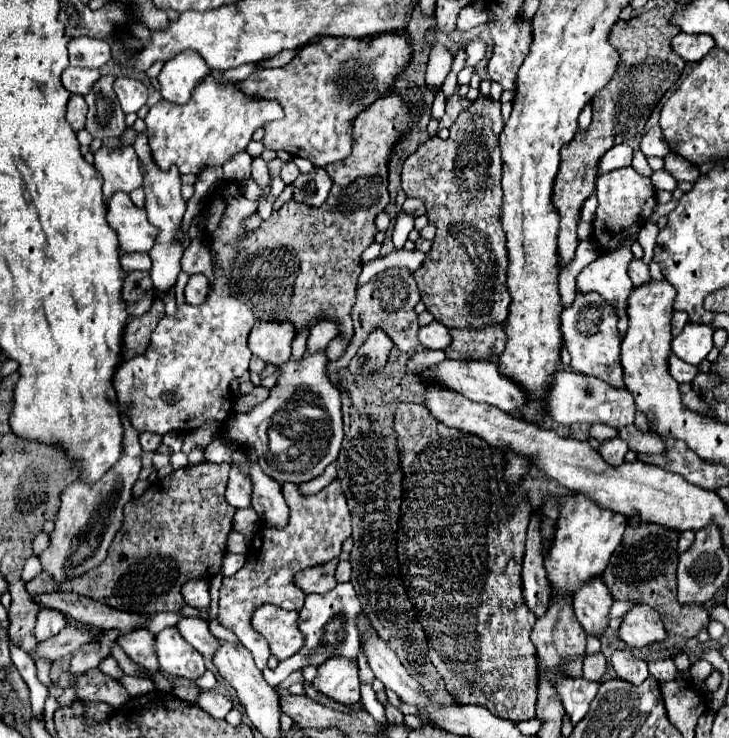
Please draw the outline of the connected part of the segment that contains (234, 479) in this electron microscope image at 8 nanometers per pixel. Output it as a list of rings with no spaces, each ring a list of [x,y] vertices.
[[[238,467],[230,469],[230,479],[228,479],[228,489],[226,489],[226,501],[236,507],[250,507],[250,477],[242,475],[242,471],[238,471]]]

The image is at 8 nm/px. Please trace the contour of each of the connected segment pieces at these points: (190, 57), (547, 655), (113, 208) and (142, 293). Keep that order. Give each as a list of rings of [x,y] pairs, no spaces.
[[[184,51],[178,53],[174,59],[166,61],[158,81],[160,81],[160,93],[166,101],[184,105],[188,103],[192,89],[210,73],[210,67],[196,51]]]
[[[551,594],[550,607],[546,611],[546,615],[542,619],[536,621],[534,629],[532,629],[532,643],[536,647],[536,655],[540,657],[540,663],[550,669],[560,673],[560,663],[568,657],[576,657],[576,655],[586,655],[584,647],[586,647],[586,633],[582,631],[582,627],[578,627],[578,619],[574,619],[574,607],[572,606],[573,596],[570,594]]]
[[[116,193],[108,201],[108,223],[116,229],[124,253],[148,253],[158,237],[158,229],[146,221],[146,211],[138,209],[126,193]]]
[[[132,271],[124,279],[122,299],[126,301],[128,313],[132,317],[144,315],[154,301],[154,285],[150,283],[148,271]]]

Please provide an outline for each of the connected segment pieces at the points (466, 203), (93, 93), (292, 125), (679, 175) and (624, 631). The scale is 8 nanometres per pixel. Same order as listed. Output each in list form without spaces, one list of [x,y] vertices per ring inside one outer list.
[[[480,93],[470,107],[460,111],[446,141],[434,135],[404,161],[402,189],[426,205],[426,217],[436,225],[432,249],[414,271],[414,279],[426,309],[446,327],[486,327],[508,319],[508,257],[500,221],[502,159],[498,137],[502,127],[500,103]]]
[[[114,75],[100,77],[90,89],[90,93],[84,97],[88,103],[86,131],[96,139],[120,137],[126,129],[124,111],[112,91],[112,83]]]
[[[384,35],[374,41],[324,37],[314,45],[302,47],[288,65],[254,71],[238,87],[248,95],[276,99],[284,107],[286,115],[280,121],[264,125],[264,149],[282,149],[294,157],[312,161],[316,167],[326,167],[350,155],[352,119],[390,89],[394,79],[404,73],[410,57],[410,41],[394,35]]]
[[[668,153],[664,157],[664,169],[678,181],[694,181],[700,177],[700,171],[696,165],[692,165],[690,161],[682,159],[680,155],[674,155],[674,153]]]
[[[636,603],[624,617],[618,629],[618,637],[630,647],[644,647],[666,637],[660,615],[648,605]]]

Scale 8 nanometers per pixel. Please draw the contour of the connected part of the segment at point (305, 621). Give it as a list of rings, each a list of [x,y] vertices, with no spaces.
[[[338,583],[332,591],[324,593],[324,595],[306,595],[306,603],[300,611],[300,629],[306,635],[306,643],[304,647],[292,655],[290,659],[282,661],[276,669],[264,669],[264,677],[266,681],[276,687],[280,685],[292,671],[302,669],[306,665],[314,665],[318,667],[320,663],[324,663],[326,659],[340,655],[340,657],[348,657],[348,659],[356,659],[358,657],[358,647],[360,647],[360,637],[358,637],[358,615],[362,613],[362,607],[358,603],[356,591],[352,583]]]

